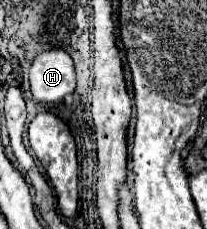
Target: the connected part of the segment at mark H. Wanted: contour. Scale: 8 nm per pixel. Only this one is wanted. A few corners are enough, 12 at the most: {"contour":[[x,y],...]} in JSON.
{"contour":[[48,50],[30,66],[38,102],[62,102],[76,88],[68,52]]}

